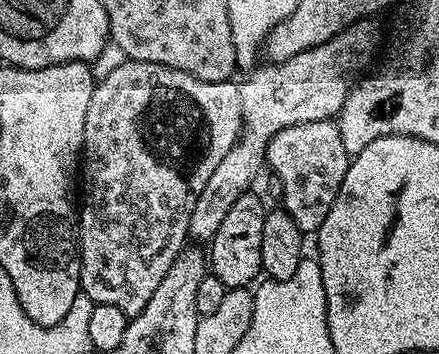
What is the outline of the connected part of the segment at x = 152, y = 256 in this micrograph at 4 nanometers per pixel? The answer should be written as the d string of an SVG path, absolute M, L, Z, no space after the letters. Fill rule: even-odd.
M126 60L120 64L116 70L104 75L102 80L95 84L92 91L92 103L88 103L88 119L84 119L84 139L82 140L82 156L80 158L80 189L83 189L82 201L80 197L80 224L78 227L78 249L82 253L82 262L80 263L80 289L85 296L89 297L95 305L111 305L112 307L120 307L120 311L124 311L127 315L142 313L144 307L148 303L148 299L152 299L152 291L156 291L156 287L160 287L160 283L164 279L164 275L168 275L168 267L172 267L172 263L176 259L176 255L187 244L190 237L190 216L192 215L192 207L196 207L196 199L198 193L204 191L204 183L208 183L208 178L212 176L212 171L216 171L216 167L220 167L220 163L224 159L224 155L228 155L228 151L234 146L236 140L236 85L233 80L229 81L205 81L204 79L196 79L192 73L184 71L176 71L172 67L164 67L160 63L148 63L147 61ZM199 113L202 116L202 125L206 128L206 142L202 145L202 150L194 157L194 116Z

